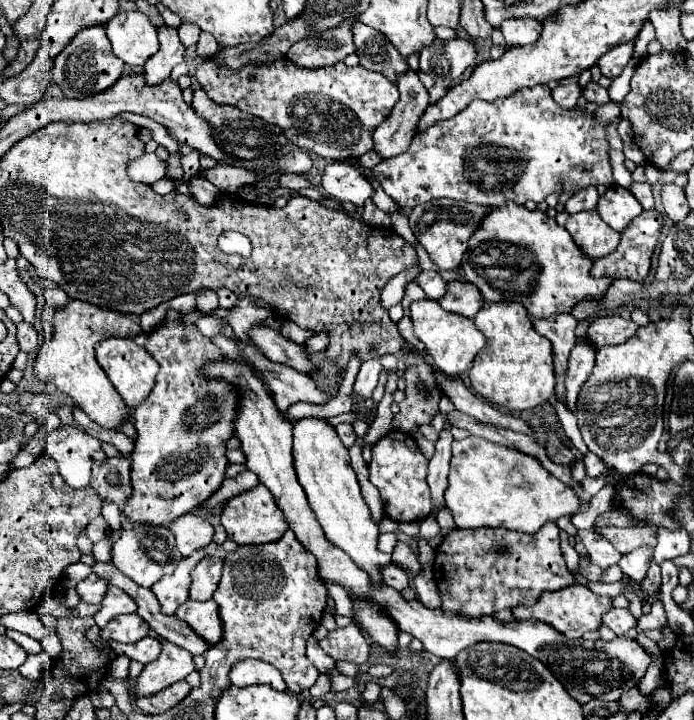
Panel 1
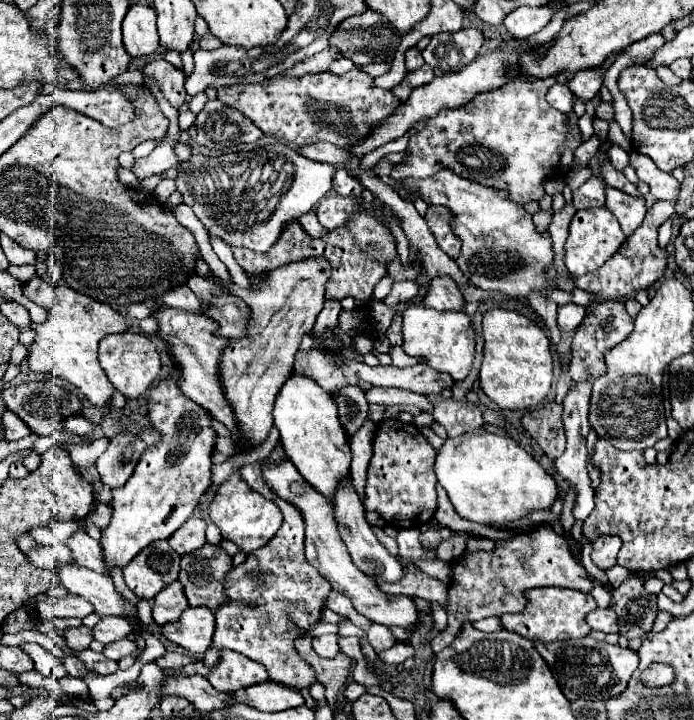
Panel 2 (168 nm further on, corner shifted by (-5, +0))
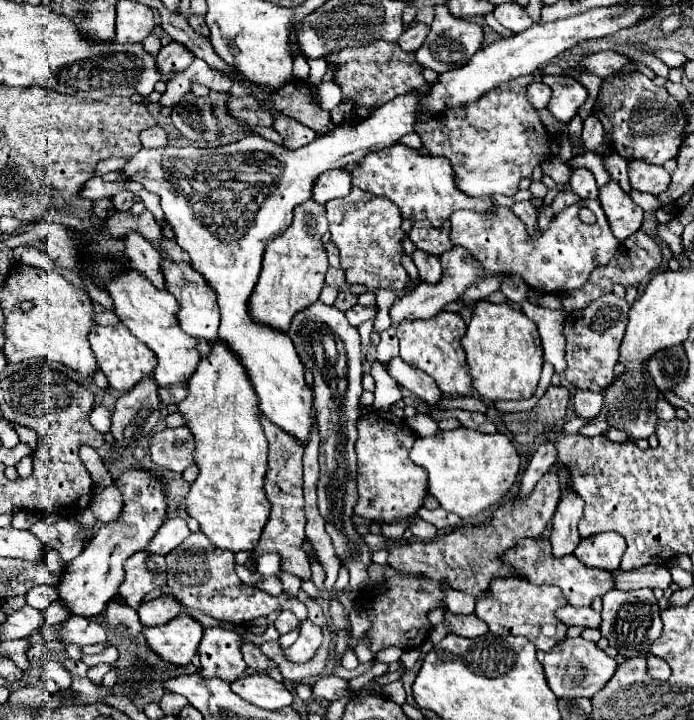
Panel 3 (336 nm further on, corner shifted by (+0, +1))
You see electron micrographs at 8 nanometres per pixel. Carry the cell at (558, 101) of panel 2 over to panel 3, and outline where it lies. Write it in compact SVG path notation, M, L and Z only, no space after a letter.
M533 82L527 86L527 98L533 104L533 108L541 110L547 106L547 102L551 98L551 88L547 88L547 84L543 84L543 82Z

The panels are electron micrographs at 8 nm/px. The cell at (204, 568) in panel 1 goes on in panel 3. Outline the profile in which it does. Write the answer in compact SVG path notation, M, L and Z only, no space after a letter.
M195 532L179 544L179 548L171 550L165 556L167 562L167 586L169 592L185 606L197 608L217 622L229 622L233 626L249 628L261 616L269 616L275 610L291 610L299 620L307 618L307 608L295 596L281 592L279 596L269 596L263 590L245 586L235 572L235 554L227 550L215 548L203 532Z

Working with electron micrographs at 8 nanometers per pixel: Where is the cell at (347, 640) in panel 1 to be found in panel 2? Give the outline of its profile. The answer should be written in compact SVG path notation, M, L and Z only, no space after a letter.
M322 635L322 637L314 637L312 639L312 647L320 657L336 657L340 653L340 645L338 645L340 635Z

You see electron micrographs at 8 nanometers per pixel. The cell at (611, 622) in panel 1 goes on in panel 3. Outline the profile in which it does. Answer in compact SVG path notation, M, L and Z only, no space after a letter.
M563 606L555 616L567 624L567 626L585 626L585 628L599 628L601 616L593 608L575 608L575 606Z

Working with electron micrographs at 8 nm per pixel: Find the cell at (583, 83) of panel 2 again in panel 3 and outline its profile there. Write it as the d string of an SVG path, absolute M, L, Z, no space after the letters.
M543 76L541 78L551 88L551 100L547 110L555 120L569 124L569 120L577 114L577 110L587 100L587 90L571 76Z

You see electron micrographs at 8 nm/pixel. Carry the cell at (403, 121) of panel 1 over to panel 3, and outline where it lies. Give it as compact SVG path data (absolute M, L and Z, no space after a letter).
M413 22L401 36L399 36L399 46L405 50L405 52L411 52L411 50L417 50L423 40L427 38L427 32L429 32L429 26L427 24L421 24L421 22Z

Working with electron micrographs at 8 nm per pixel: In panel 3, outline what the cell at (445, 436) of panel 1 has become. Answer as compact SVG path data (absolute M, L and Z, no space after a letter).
M395 356L387 362L387 374L403 388L407 388L409 392L413 392L417 398L421 398L423 402L435 406L443 394L439 392L435 380L431 380L431 376L427 376L425 372L421 372L419 368L407 364L401 360L401 356Z

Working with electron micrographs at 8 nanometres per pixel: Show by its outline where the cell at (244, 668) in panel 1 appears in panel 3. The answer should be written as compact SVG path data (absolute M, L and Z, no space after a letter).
M205 628L197 648L203 676L219 676L227 682L239 678L247 664L241 656L241 636L225 628Z

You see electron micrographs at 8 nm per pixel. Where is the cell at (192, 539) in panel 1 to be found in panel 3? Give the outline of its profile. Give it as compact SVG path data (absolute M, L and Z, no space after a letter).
M169 518L169 520L163 522L163 528L159 528L159 532L155 532L155 536L151 538L151 544L145 548L145 552L165 556L173 548L177 548L189 534L191 532L189 532L185 520Z

